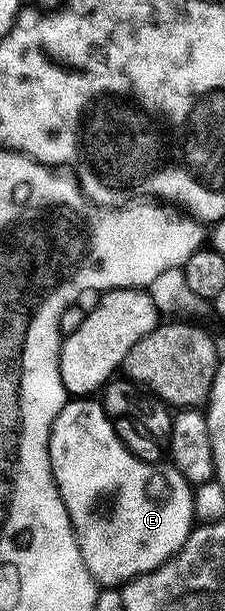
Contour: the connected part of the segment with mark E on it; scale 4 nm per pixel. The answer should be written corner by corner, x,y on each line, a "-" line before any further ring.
76,397
64,404
52,422
52,432
46,441
52,476
68,510
72,527
76,531
78,549
86,569
104,589
120,589
139,575
158,569
183,547
194,526
192,493
194,487
174,466
147,463
124,448
103,406
92,397

